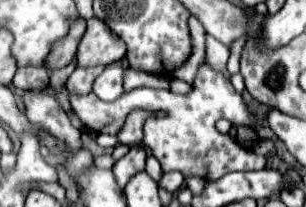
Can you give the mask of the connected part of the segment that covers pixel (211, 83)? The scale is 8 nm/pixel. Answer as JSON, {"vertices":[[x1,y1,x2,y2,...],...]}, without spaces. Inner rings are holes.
{"vertices":[[203,65,203,69,199,69,199,77,195,79,193,91,189,95,175,95,165,89,139,87,123,93,117,101,111,103,101,101,95,93,71,93,69,99,75,115,85,127,107,135,117,135,123,127,125,117,137,107,165,111,167,117,153,117,151,121,145,121,145,145,159,159,163,171,179,171,185,179,201,177,205,181,217,181,229,171,257,171,267,165,265,155,257,155,250,148,237,143,231,135,223,135,215,129,217,119,229,119,237,121,239,125,257,127,257,117,247,109,243,97,233,89,233,85,221,73,215,73,209,65]]}

